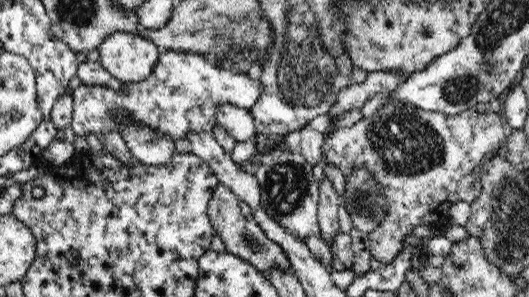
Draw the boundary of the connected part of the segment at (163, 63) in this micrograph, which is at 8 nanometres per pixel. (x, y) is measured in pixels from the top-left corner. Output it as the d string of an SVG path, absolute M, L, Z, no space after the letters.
M161 49L152 72L140 82L122 83L118 90L106 84L104 86L82 85L74 90L74 94L72 94L74 106L71 127L78 138L96 136L102 141L104 136L110 134L112 130L119 133L120 121L116 117L118 116L116 112L125 112L127 120L131 120L131 122L135 120L138 126L149 128L176 142L176 140L188 138L188 134L192 134L192 132L211 131L216 122L215 112L224 104L231 104L245 109L250 108L260 98L260 92L262 92L262 83L260 83L257 76L216 67L210 60L199 54Z

